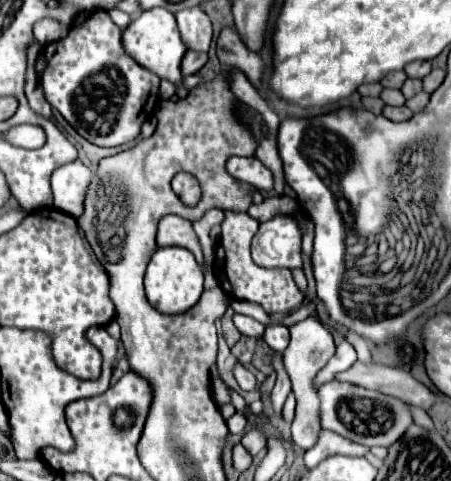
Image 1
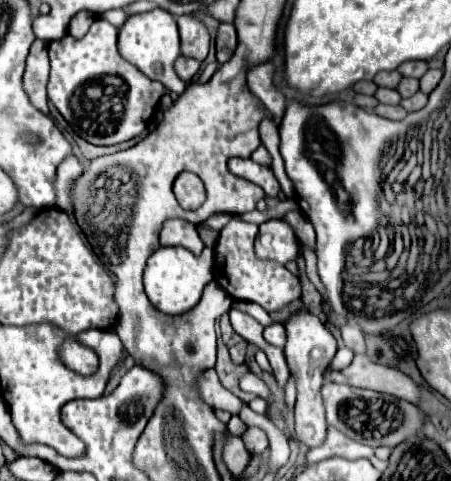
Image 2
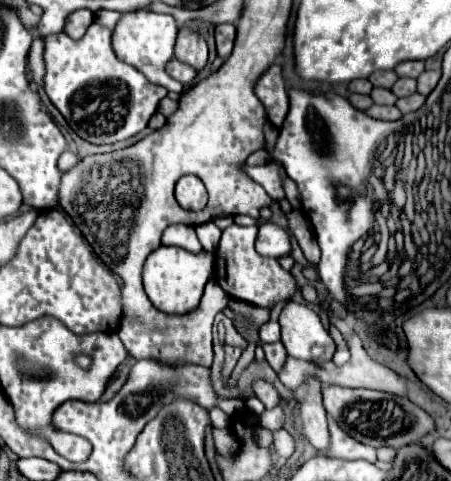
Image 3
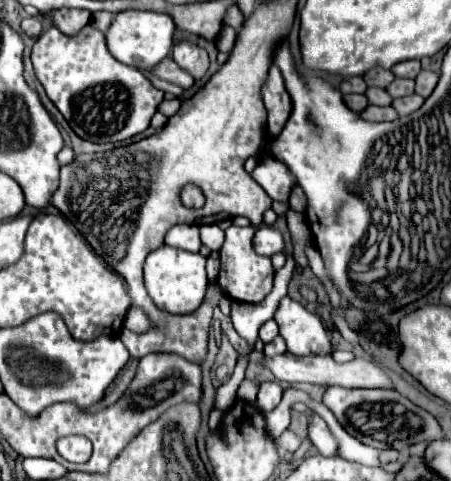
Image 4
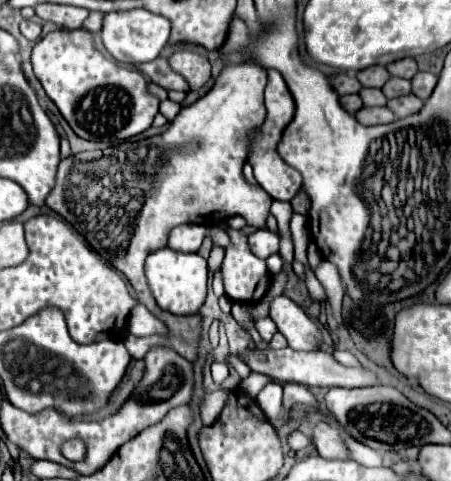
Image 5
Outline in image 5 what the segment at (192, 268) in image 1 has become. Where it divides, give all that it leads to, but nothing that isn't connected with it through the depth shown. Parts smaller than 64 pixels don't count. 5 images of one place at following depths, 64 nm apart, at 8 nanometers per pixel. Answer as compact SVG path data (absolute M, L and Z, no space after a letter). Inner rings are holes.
M172 248L156 250L146 258L146 278L156 298L156 304L170 314L178 314L178 316L198 314L198 310L206 300L208 264L200 254L174 252Z

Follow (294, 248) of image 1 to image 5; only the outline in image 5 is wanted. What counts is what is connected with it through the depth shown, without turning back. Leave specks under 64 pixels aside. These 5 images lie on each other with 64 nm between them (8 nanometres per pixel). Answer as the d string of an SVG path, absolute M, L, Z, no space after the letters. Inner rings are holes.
M268 228L264 230L254 230L250 236L248 236L248 246L252 248L252 252L260 258L268 258L272 254L278 252L278 234L270 232Z

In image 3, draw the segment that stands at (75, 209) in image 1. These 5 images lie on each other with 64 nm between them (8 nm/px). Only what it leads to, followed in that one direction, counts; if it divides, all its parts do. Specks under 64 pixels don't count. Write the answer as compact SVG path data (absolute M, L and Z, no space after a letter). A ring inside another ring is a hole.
M64 150L62 156L60 156L60 160L58 160L58 168L60 168L62 172L66 172L66 170L70 170L72 166L76 166L76 162L78 162L78 156L76 156L74 152L70 152L70 150Z

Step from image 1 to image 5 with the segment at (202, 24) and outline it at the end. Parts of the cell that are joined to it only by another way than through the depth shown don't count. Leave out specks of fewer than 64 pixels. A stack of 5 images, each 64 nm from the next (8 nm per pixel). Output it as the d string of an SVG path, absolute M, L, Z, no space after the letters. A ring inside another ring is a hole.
M176 50L168 62L172 64L172 70L184 76L190 90L200 90L210 80L210 62L194 52L188 50Z

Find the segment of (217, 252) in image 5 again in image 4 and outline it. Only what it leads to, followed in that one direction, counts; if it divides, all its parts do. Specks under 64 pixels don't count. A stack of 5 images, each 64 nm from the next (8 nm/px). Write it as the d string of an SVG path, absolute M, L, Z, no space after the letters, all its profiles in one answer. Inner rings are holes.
M212 252L208 256L208 278L210 278L210 282L214 282L218 278L218 270L220 270L220 254Z

